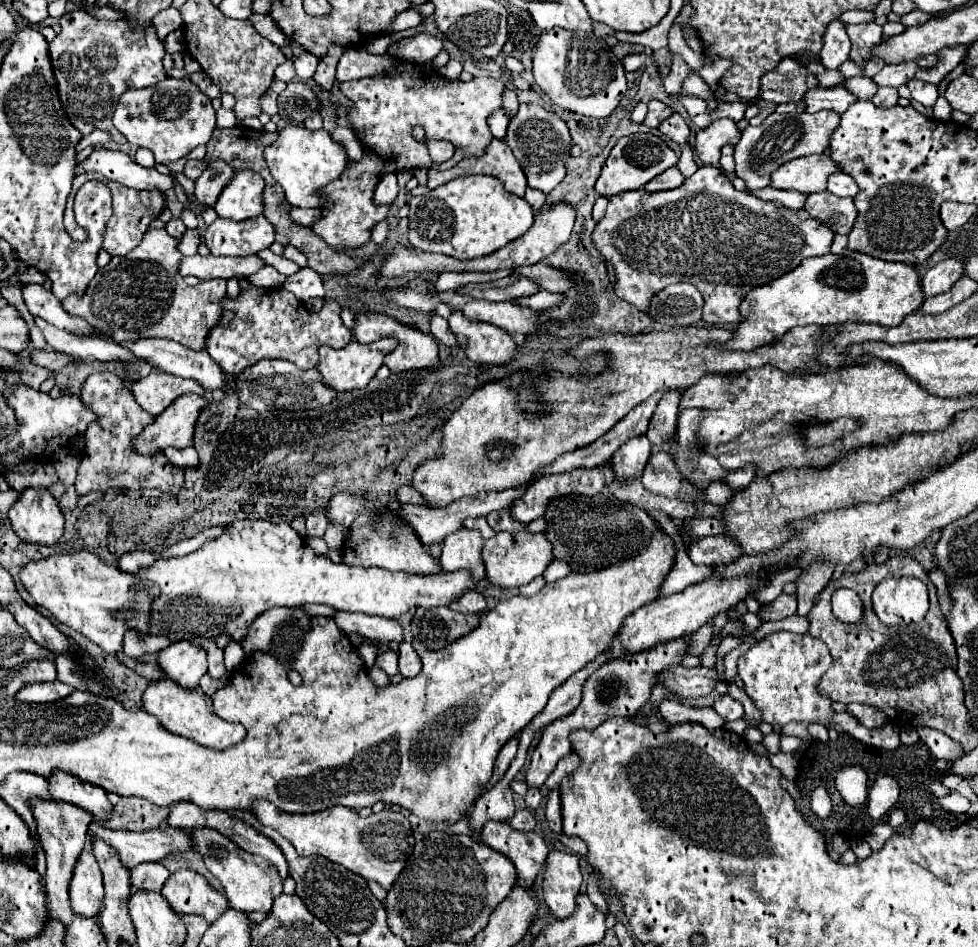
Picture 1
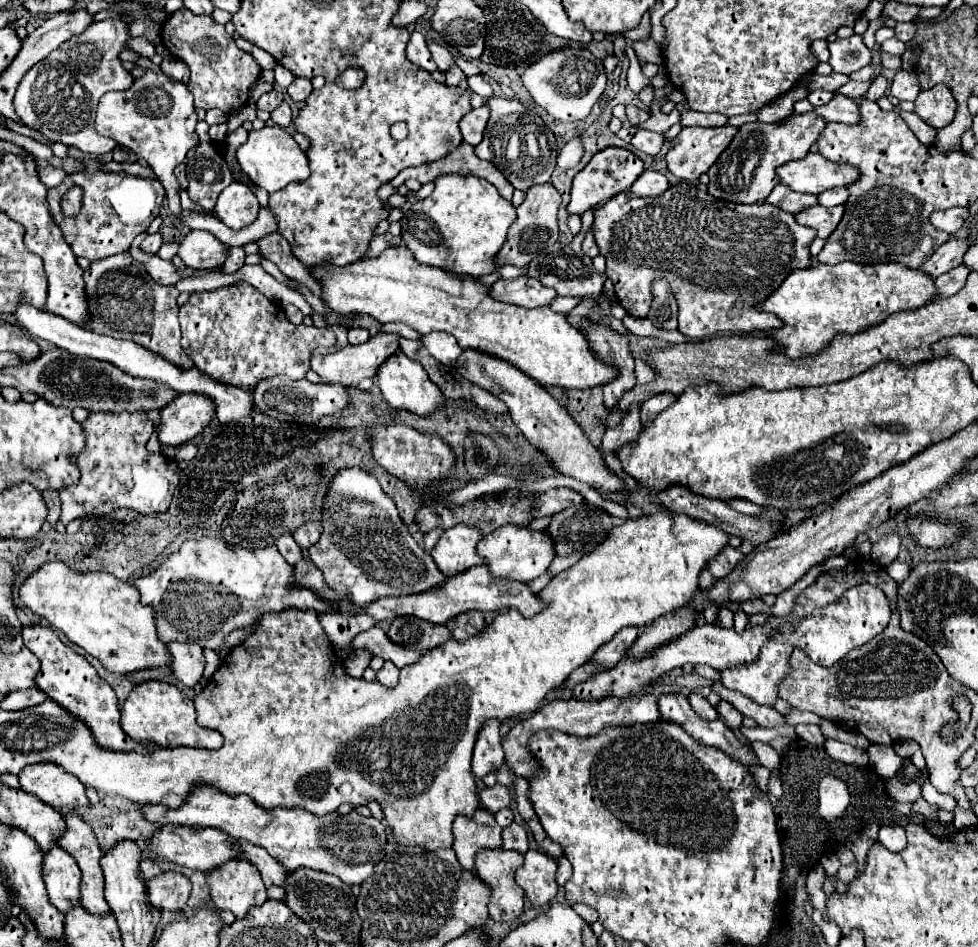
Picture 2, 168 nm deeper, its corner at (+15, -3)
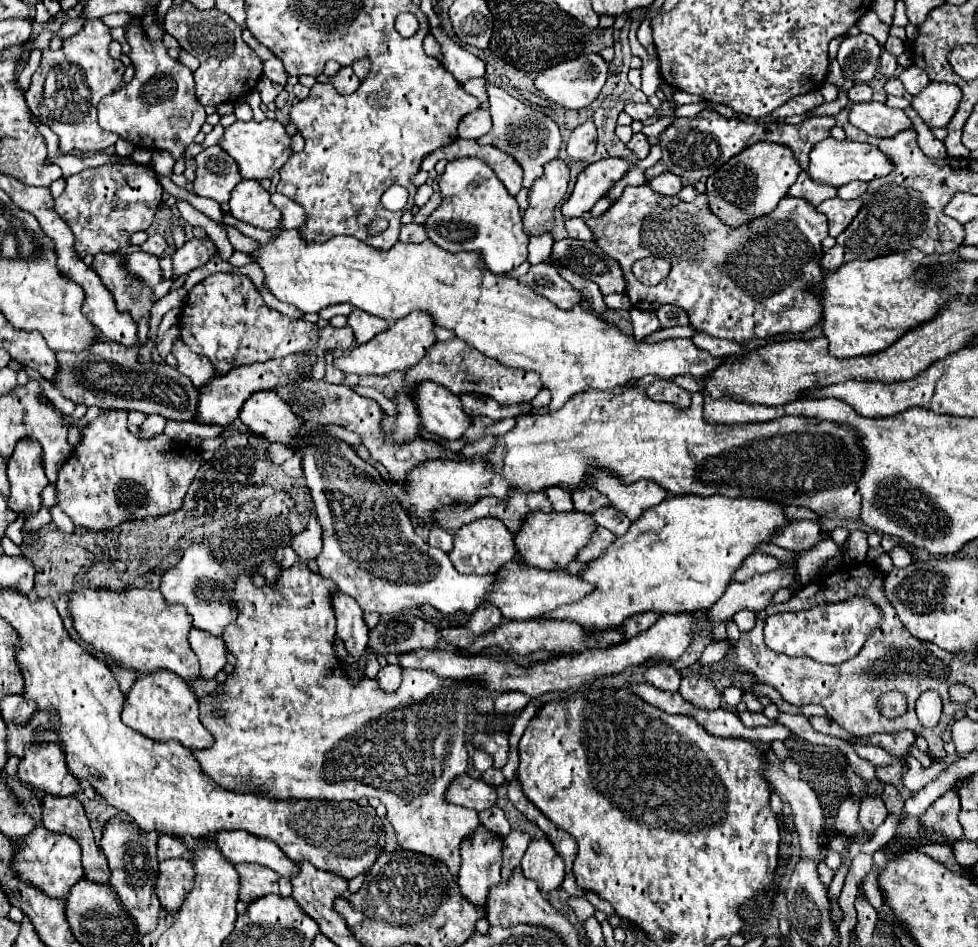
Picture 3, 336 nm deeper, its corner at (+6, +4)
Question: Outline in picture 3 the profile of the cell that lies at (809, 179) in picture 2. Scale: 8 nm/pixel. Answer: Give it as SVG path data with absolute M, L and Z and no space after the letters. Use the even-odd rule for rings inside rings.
M825 138L821 140L809 154L809 168L807 174L819 182L819 184L827 184L827 186L843 186L849 184L853 180L863 180L869 182L873 178L881 178L885 174L889 174L893 170L893 164L871 144L857 144L857 142L849 142L849 140L835 140L835 138Z

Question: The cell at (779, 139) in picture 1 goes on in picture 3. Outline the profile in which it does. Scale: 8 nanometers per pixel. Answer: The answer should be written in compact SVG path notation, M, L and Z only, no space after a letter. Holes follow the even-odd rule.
M757 142L747 146L741 154L733 156L715 174L711 174L705 194L709 196L711 210L727 226L741 226L753 218L759 218L761 214L775 210L779 200L787 194L789 186L797 180L799 172L799 160L789 146L777 142Z

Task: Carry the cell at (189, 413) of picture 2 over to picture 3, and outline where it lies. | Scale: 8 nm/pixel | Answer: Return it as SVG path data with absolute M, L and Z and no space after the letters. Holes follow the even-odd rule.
M293 354L293 356L285 356L281 360L239 366L239 368L233 368L225 376L215 376L209 380L209 384L199 388L199 404L197 404L193 422L227 426L239 416L239 410L241 410L245 398L249 398L249 394L253 394L257 390L273 390L275 386L285 386L287 382L295 382L301 376L305 376L307 370L309 370L309 364L305 362L305 354Z

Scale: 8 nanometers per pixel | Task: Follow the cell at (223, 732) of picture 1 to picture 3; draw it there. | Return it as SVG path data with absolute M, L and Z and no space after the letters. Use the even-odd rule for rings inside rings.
M165 670L137 678L131 692L127 694L123 722L155 742L175 740L185 748L209 748L215 742L213 734L199 720L199 700L195 692L181 676Z

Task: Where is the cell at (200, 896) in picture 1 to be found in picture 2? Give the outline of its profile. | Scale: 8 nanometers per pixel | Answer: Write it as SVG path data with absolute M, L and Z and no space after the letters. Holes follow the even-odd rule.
M164 871L152 877L148 883L148 901L156 909L166 911L184 911L190 897L190 879L176 871Z

